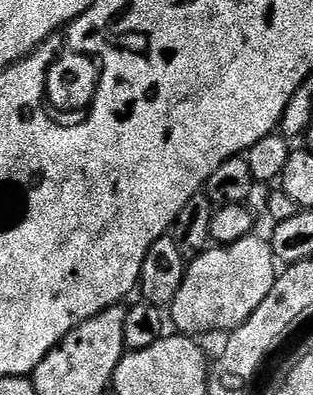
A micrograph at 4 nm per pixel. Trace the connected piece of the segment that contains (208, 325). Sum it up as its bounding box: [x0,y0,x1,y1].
[168,233,278,337]

